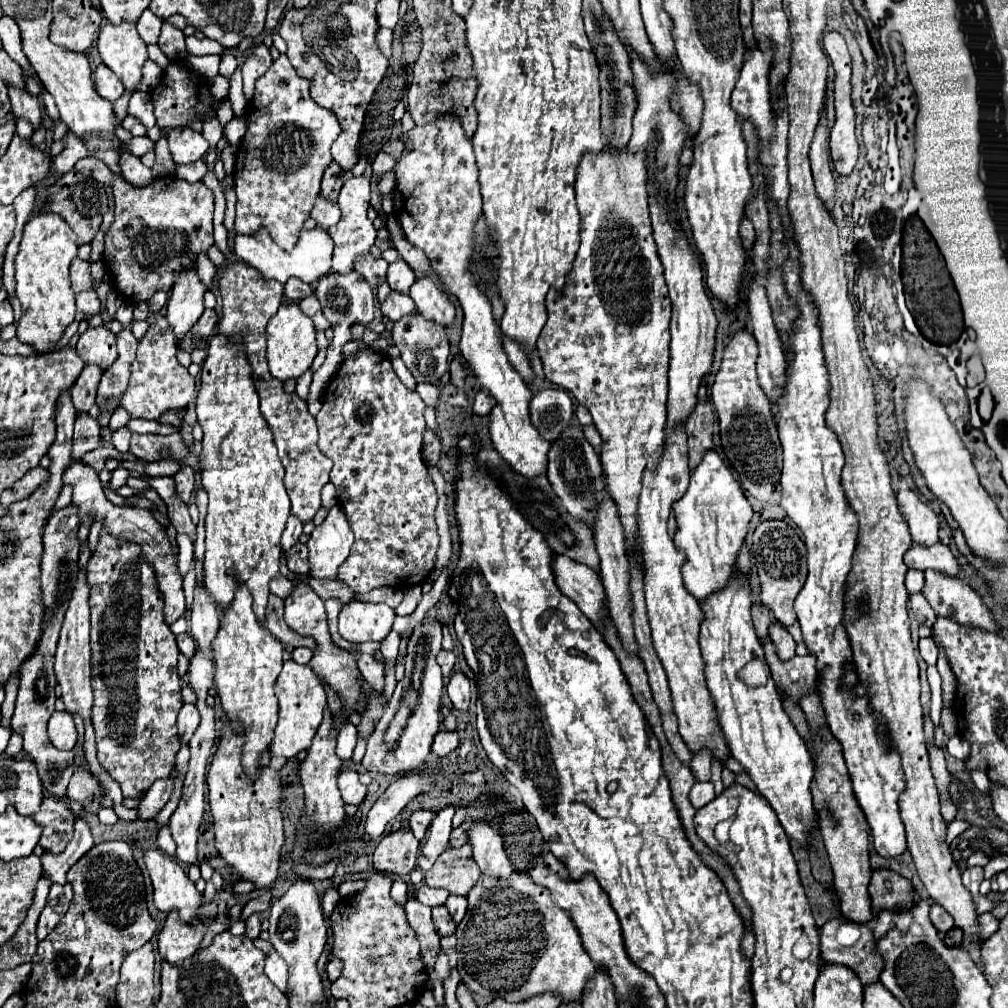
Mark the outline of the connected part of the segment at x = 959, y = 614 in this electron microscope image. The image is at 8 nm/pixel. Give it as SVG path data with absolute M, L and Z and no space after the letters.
M927 569L921 593L939 617L949 617L961 625L983 627L999 633L991 611L987 611L981 597L961 579Z

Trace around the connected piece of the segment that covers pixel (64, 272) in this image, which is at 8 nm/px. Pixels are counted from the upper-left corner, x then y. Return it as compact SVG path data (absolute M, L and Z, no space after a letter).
M43 207L37 209L35 217L31 217L23 229L21 251L15 259L15 293L23 309L17 325L17 339L31 345L37 353L49 353L75 319L75 293L69 281L69 265L77 257L75 239L71 227L59 215L47 213Z

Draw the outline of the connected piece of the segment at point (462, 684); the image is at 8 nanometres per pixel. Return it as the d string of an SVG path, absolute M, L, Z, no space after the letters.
M455 673L455 675L451 677L449 685L447 685L447 695L449 695L451 703L453 703L453 709L457 709L457 711L467 711L469 699L471 699L469 691L471 691L469 679L467 679L463 673Z

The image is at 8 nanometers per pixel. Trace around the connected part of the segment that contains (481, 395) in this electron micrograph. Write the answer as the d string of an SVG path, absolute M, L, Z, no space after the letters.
M481 389L481 391L477 393L477 397L475 397L473 411L475 411L477 415L489 415L493 407L495 407L495 399L489 395L489 391Z

